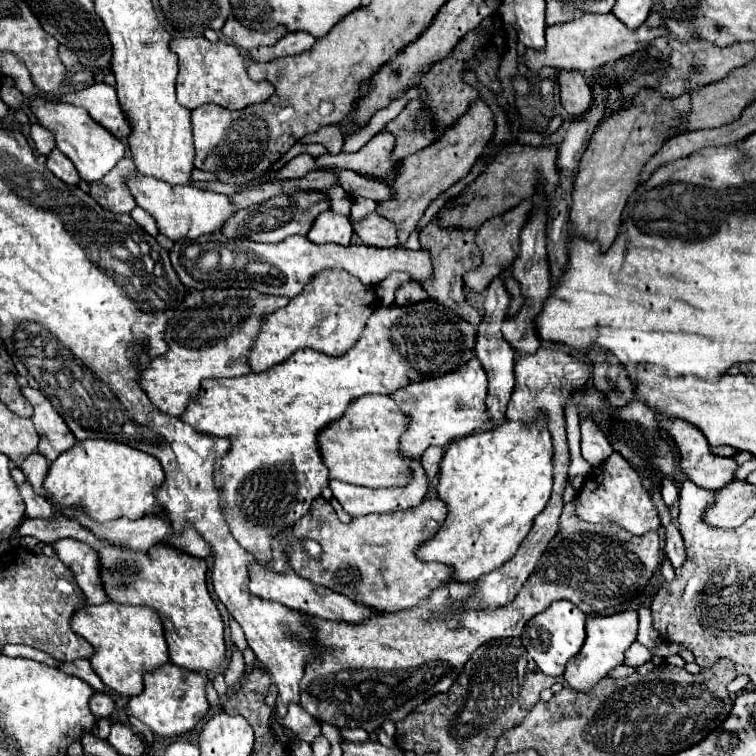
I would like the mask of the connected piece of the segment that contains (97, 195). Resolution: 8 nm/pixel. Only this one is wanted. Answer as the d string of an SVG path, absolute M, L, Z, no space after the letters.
M125 157L117 163L117 167L105 175L101 181L89 185L89 195L99 201L99 205L115 211L115 213L131 213L135 207L133 195L127 185L127 177L135 177L137 169L131 157Z

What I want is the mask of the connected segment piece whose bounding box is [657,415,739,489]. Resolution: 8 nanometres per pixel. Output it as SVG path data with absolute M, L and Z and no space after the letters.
M659 417L659 425L661 429L669 431L679 447L681 453L681 469L683 473L693 479L693 483L697 483L699 487L707 487L707 489L721 489L725 487L725 483L735 481L735 473L739 469L737 461L733 457L719 457L715 453L711 453L707 439L701 435L701 431L697 431L697 427L693 427L691 423L685 423L681 419L667 419L667 417Z

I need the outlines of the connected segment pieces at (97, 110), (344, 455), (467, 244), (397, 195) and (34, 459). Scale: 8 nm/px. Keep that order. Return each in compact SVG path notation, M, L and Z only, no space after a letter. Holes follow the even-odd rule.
M93 83L85 89L65 93L55 101L83 107L99 125L103 125L113 135L119 135L119 139L123 139L123 141L131 133L131 123L119 107L115 89L105 83Z
M363 395L351 403L347 413L325 427L319 447L331 479L365 487L403 487L411 481L411 459L401 455L399 439L407 431L409 415L389 395Z
M433 217L423 229L421 229L421 235L419 235L419 241L421 241L421 249L427 249L431 253L431 259L433 259L433 279L425 281L423 283L423 289L429 293L429 297L435 297L439 299L443 305L447 305L449 309L453 309L459 317L463 317L465 321L473 323L473 325L479 325L481 323L481 315L475 307L469 305L467 297L465 297L465 283L463 283L463 275L465 271L471 271L471 267L479 267L481 265L481 251L475 243L475 235L477 235L477 229L443 229L439 223L437 223L437 217Z
M477 99L475 103L471 103L469 113L463 115L453 127L449 127L449 131L445 131L443 137L433 141L423 151L411 155L409 159L401 161L401 165L397 167L397 175L387 177L387 181L385 181L389 185L389 189L393 191L393 197L377 203L375 211L383 217L393 217L393 219L399 217L401 219L399 235L407 237L411 233L413 225L417 225L419 219L423 217L429 203L471 171L477 157L483 153L485 145L491 141L493 131L495 131L495 117L493 117L491 109L483 103L483 99ZM413 215L415 215L415 223L411 221ZM403 217L407 217L407 219L403 221Z
M41 451L29 453L29 455L17 465L17 469L21 469L21 471L25 473L27 481L33 485L33 489L35 489L39 495L47 497L47 491L43 491L43 481L45 481L45 473L47 473L47 469L49 469L49 463L47 463L45 455L39 455L39 453L41 453Z

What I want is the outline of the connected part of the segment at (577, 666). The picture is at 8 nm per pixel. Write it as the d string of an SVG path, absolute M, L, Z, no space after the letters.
M625 611L609 617L589 617L587 619L587 639L579 655L573 657L565 667L565 681L577 691L591 691L603 677L609 675L615 667L623 665L623 653L635 641L637 635L637 613Z

